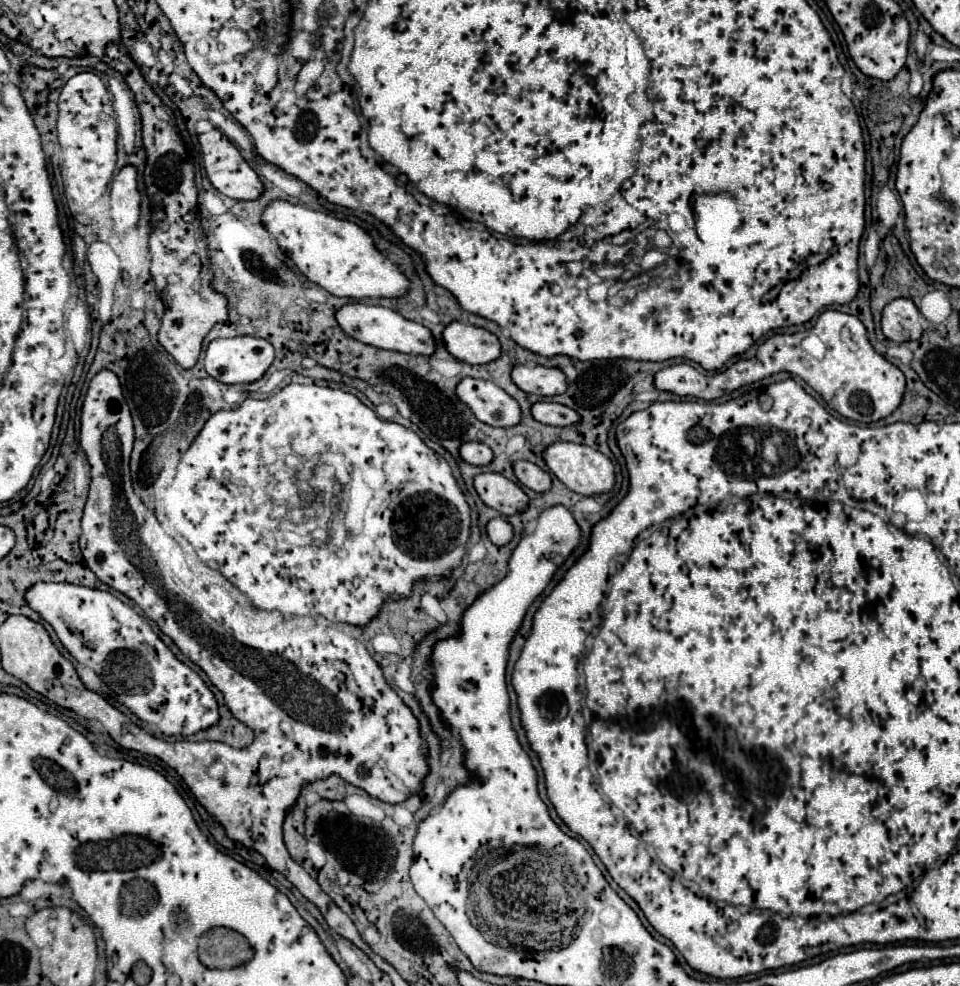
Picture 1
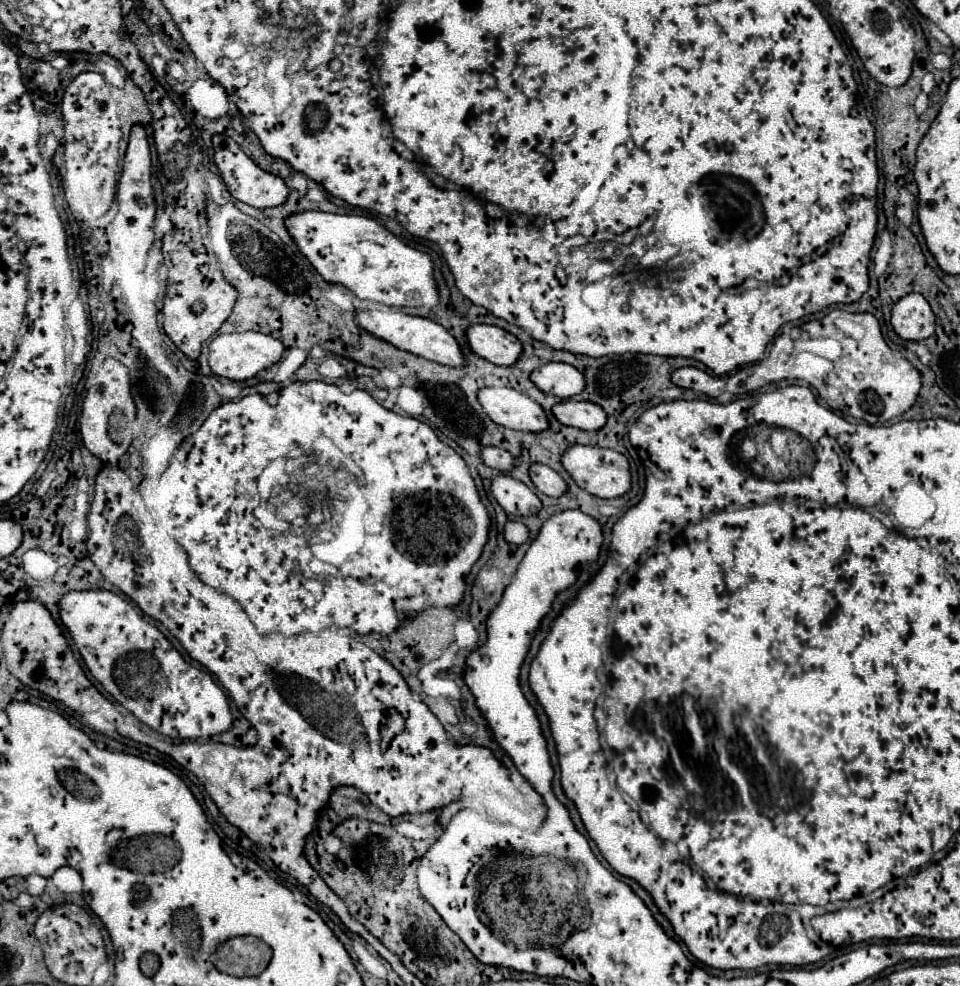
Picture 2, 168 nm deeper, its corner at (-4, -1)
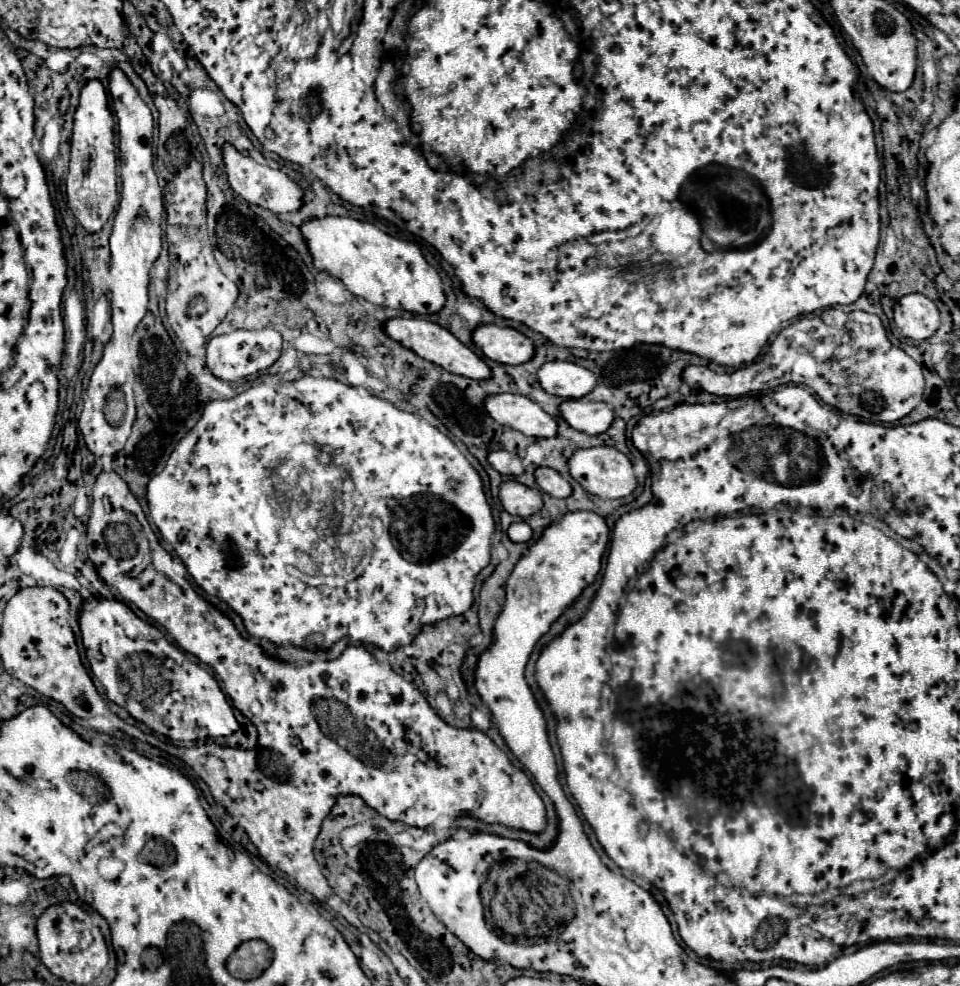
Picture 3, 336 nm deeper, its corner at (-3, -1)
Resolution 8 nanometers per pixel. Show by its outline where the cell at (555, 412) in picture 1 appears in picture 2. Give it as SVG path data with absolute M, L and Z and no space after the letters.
M564 399L552 409L554 417L570 427L578 427L584 431L596 431L606 423L606 413L600 405L590 401L570 401Z

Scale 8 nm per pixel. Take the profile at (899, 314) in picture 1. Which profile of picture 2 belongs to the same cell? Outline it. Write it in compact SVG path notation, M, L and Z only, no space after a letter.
M908 293L892 307L892 327L908 341L922 341L934 333L936 317L920 293Z

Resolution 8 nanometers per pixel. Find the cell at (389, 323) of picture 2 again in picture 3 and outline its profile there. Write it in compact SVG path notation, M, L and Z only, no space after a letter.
M395 317L395 319L387 319L385 321L385 333L393 341L403 345L405 349L411 349L421 359L425 359L425 361L445 369L447 373L455 373L455 375L471 377L471 379L485 379L485 377L489 377L489 367L485 365L485 361L479 359L467 345L463 345L449 329L445 329L445 327L437 325L437 323L423 321L419 317Z

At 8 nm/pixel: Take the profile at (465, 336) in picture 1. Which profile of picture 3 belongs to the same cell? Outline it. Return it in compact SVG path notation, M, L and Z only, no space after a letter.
M493 323L477 327L473 341L487 359L503 365L521 365L533 353L533 343L523 333Z

